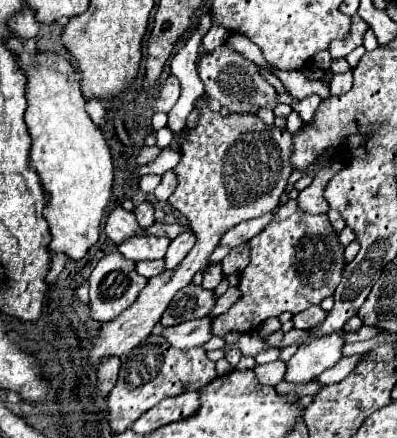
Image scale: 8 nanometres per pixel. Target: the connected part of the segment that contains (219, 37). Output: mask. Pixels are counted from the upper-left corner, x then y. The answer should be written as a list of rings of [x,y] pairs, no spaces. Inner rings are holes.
[[[211,21],[211,27],[209,27],[209,31],[205,33],[205,37],[203,37],[203,41],[201,41],[201,45],[203,45],[203,51],[213,51],[213,49],[217,49],[221,43],[225,43],[225,39],[229,37],[231,33],[229,31],[225,31],[225,27],[223,25],[219,25],[219,23],[215,23],[215,21]]]

